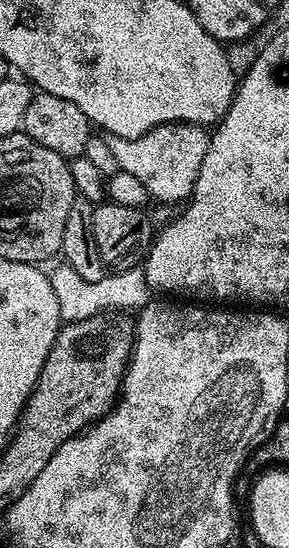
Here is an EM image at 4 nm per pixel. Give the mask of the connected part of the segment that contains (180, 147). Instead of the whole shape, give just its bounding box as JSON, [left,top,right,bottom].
[109,124,210,205]

